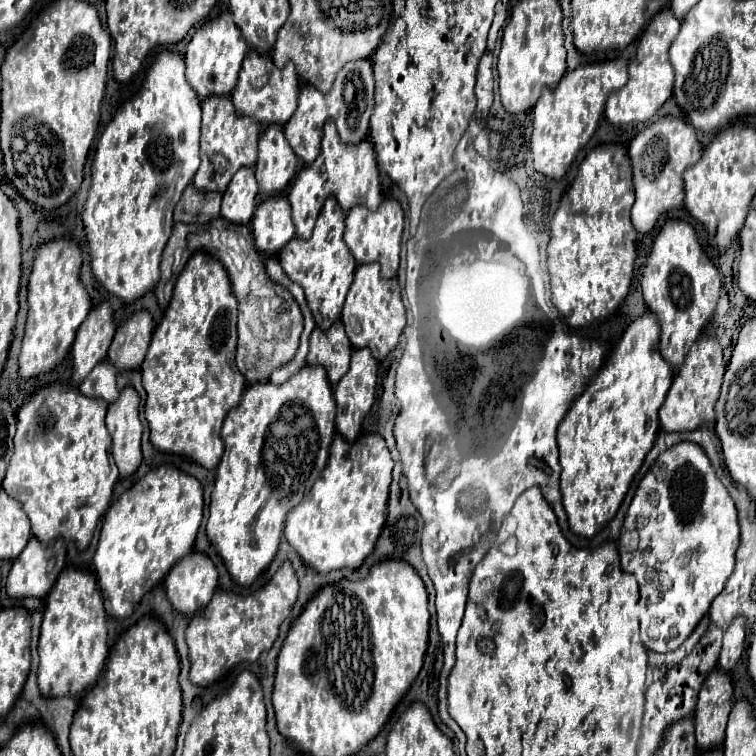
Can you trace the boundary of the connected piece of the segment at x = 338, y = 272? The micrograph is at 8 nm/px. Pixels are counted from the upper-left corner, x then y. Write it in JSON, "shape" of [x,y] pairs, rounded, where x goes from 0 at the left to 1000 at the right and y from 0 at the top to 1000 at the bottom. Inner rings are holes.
{"shape":[[[435,261],[419,287],[411,316],[390,313],[385,316],[385,321],[380,321],[380,327],[369,332],[369,348],[374,358],[382,364],[385,372],[401,380],[406,403],[414,411],[417,427],[419,433],[427,433],[427,435],[438,433],[440,425],[448,422],[454,396],[464,380],[467,361],[472,353],[470,340],[464,337],[464,332],[459,332],[459,321],[454,321],[454,300],[456,300],[454,292],[456,292],[454,276],[448,274],[443,261]]]}

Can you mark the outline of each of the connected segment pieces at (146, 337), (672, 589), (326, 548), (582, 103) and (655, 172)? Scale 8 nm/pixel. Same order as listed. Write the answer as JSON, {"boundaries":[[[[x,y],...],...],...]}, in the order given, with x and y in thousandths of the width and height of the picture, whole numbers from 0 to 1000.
{"boundaries":[[[[181,411],[155,433],[142,475],[155,491],[184,488],[202,440],[202,419],[197,411]]],[[[901,583],[890,591],[882,591],[845,636],[821,697],[821,710],[816,716],[824,753],[845,771],[848,848],[858,861],[890,861],[917,837],[927,816],[938,808],[940,795],[956,782],[962,766],[967,763],[978,718],[980,708],[972,665],[946,628],[946,620],[930,591],[917,583]]],[[[499,573],[475,578],[470,589],[451,578],[440,581],[427,626],[401,663],[377,684],[377,713],[411,753],[419,758],[435,758],[451,750],[472,753],[483,742],[507,700],[517,620],[520,607]]],[[[813,75],[795,83],[766,86],[763,91],[750,94],[734,115],[718,115],[716,128],[704,144],[702,200],[713,229],[726,237],[742,237],[750,229],[766,197],[782,184],[800,144],[803,126],[824,115],[824,110],[829,110],[829,81]]],[[[880,152],[848,173],[832,192],[832,208],[837,216],[840,269],[835,276],[835,292],[845,313],[864,306],[869,290],[888,276],[903,271],[906,247],[903,226],[927,210],[927,189],[922,187],[919,168],[903,155]]]]}

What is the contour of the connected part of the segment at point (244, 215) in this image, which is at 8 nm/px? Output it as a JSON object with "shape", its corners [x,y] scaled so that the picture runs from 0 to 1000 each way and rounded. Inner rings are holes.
{"shape":[[[319,221],[295,255],[292,284],[308,295],[327,298],[340,274],[340,237],[335,221]]]}

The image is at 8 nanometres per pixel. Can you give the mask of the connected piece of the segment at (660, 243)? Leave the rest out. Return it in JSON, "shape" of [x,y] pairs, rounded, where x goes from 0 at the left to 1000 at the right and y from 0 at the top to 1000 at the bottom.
{"shape":[[[882,290],[877,295],[856,340],[848,380],[858,411],[869,417],[874,430],[872,464],[877,475],[882,475],[890,488],[896,488],[925,446],[927,435],[940,422],[954,388],[951,358],[933,337],[914,295],[901,290]]]}

